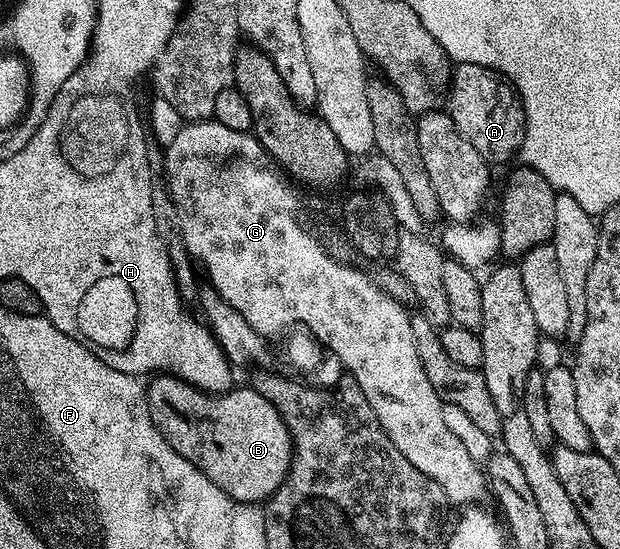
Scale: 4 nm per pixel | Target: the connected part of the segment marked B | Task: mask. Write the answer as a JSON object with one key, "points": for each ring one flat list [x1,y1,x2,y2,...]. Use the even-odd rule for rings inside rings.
{"points":[[171,374,153,375,147,385,150,418,162,438,166,438,175,452,182,454,186,462,190,462,210,478,237,505,259,505,273,496,278,486,282,486,288,476,288,467,292,465,292,436,288,433,286,422,282,422,278,410,273,404,266,402,266,398,262,398,255,387,233,386,227,392,213,394,195,388]]}

